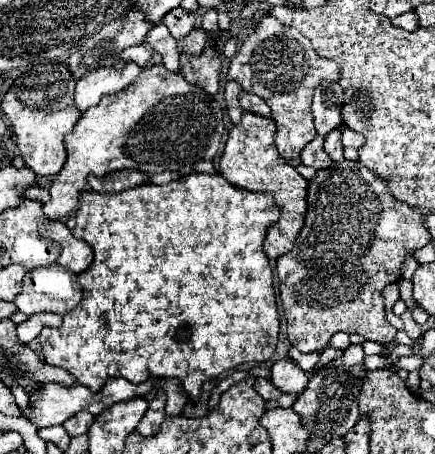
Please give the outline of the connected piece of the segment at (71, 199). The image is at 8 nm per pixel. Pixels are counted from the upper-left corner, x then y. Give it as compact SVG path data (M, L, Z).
M163 65L147 67L141 71L137 81L129 85L129 89L103 97L93 109L87 109L73 127L73 131L67 133L67 163L49 187L51 201L43 205L45 215L49 219L65 219L77 207L89 173L95 177L103 177L111 171L137 169L147 175L153 175L161 171L179 171L183 165L195 165L197 161L213 161L219 151L221 135L225 135L225 131L229 131L231 127L233 123L229 121L227 109L223 107L221 117L221 103L215 97L207 95L201 87L187 83L181 73L167 71Z

